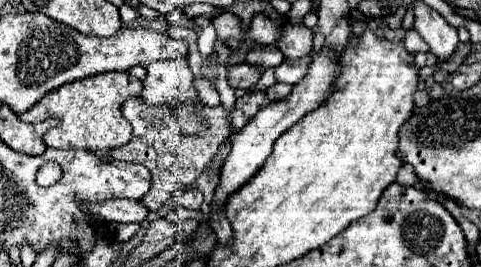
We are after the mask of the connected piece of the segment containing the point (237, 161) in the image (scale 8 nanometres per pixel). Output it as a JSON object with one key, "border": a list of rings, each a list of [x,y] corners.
{"border":[[[322,47],[322,49],[314,55],[312,65],[310,65],[306,77],[304,77],[300,83],[294,85],[292,93],[290,93],[286,99],[282,99],[282,101],[274,101],[274,103],[264,105],[242,129],[236,129],[236,127],[232,125],[234,91],[230,89],[230,85],[228,85],[226,79],[226,75],[228,74],[226,66],[220,66],[220,69],[218,69],[216,90],[220,97],[220,101],[222,101],[222,107],[224,107],[226,113],[228,113],[228,125],[230,125],[230,137],[228,137],[228,139],[230,139],[230,153],[228,153],[224,165],[222,165],[220,183],[218,183],[216,191],[214,191],[214,199],[212,199],[212,203],[210,203],[210,213],[212,213],[214,207],[222,207],[222,209],[224,209],[228,197],[234,195],[240,187],[244,187],[246,181],[250,181],[250,179],[258,173],[258,169],[264,165],[264,161],[270,157],[274,141],[276,141],[286,129],[290,129],[302,115],[306,115],[310,109],[316,109],[316,107],[322,103],[322,99],[332,91],[330,83],[332,83],[334,77],[336,77],[336,73],[334,73],[334,71],[336,71],[336,63],[338,63],[338,57],[332,57],[332,51],[330,51],[328,47]]]}

